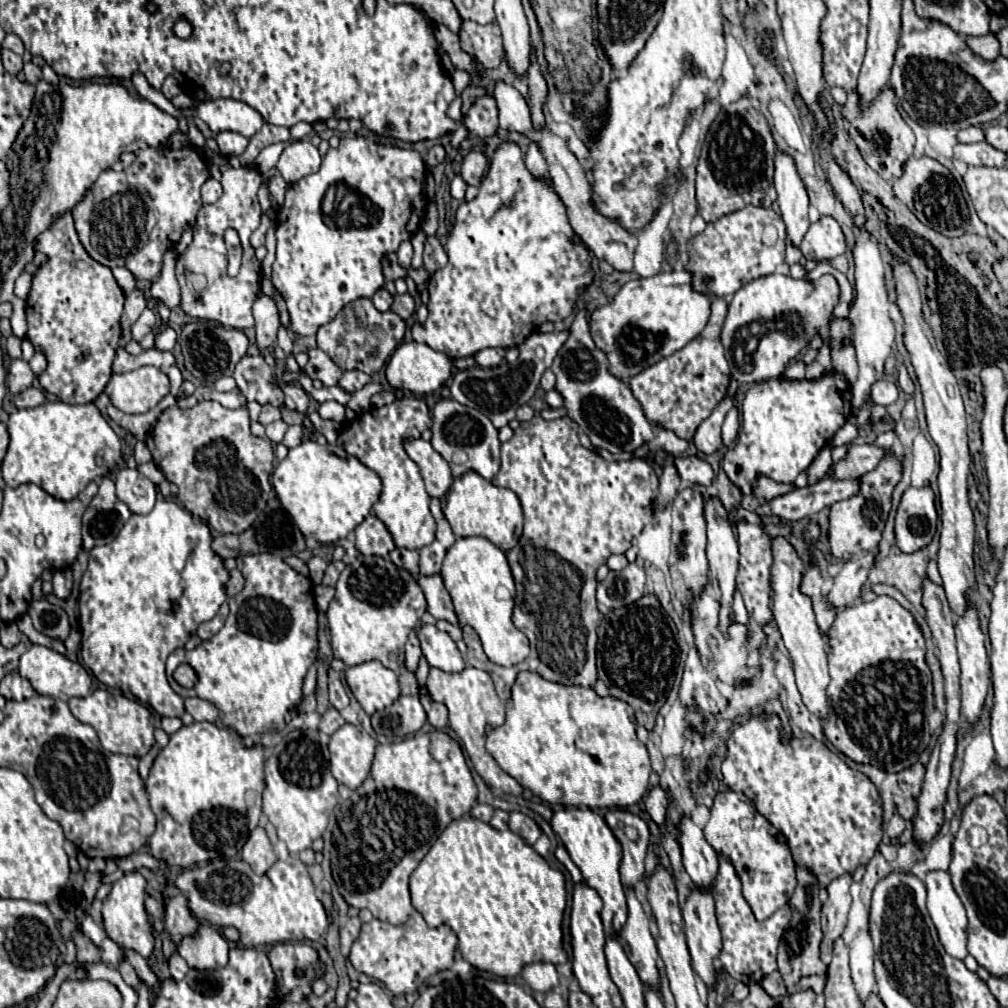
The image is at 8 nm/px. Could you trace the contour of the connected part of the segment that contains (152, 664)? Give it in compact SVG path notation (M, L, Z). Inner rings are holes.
M161 499L151 513L131 515L113 543L91 549L89 567L81 579L79 625L83 663L107 687L133 695L165 717L181 717L185 713L183 697L169 687L165 677L167 657L185 645L199 623L213 619L219 605L227 599L223 585L229 579L229 571L223 567L223 559L211 549L211 539L205 523L193 521L191 513L179 503Z

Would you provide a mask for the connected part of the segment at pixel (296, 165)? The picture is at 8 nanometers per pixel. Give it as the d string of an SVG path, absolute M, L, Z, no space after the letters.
M293 141L283 149L277 161L277 171L291 185L297 179L317 171L319 165L321 165L321 155L311 141Z

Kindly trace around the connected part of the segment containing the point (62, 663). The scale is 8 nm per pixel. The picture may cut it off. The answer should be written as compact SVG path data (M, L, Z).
M31 645L31 649L21 657L19 673L33 685L33 689L39 695L49 695L55 699L71 699L71 697L85 697L91 693L91 677L83 669L83 665L73 663L65 655L41 645Z

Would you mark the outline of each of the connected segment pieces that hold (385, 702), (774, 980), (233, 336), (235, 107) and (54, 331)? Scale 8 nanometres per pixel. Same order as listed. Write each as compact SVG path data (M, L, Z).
M367 661L345 671L345 681L367 715L389 707L399 697L397 675L379 661Z
M773 971L773 975L767 975L763 981L761 981L761 987L769 993L769 997L773 997L773 999L777 999L777 997L781 997L781 995L785 995L787 993L787 989L785 989L785 985L783 985L783 981L781 981L781 975L777 973L777 971Z
M193 321L183 327L179 345L183 349L185 367L193 373L193 377L199 379L203 385L211 385L223 375L233 375L237 361L247 353L249 341L239 329L225 329L221 325L215 325L213 321Z
M235 99L203 101L197 105L197 115L209 125L213 135L221 131L235 131L243 137L253 137L265 123L259 111Z
M71 213L57 217L51 229L39 235L35 247L49 257L47 263L43 263L37 275L33 277L33 287L27 297L27 323L29 323L27 339L47 359L47 369L39 375L39 381L45 391L57 395L65 403L73 403L73 405L91 403L99 395L99 375L103 379L111 377L111 365L121 335L121 311L123 311L125 293L113 279L111 269L103 267L101 263L93 261L87 255L87 251L77 239Z

